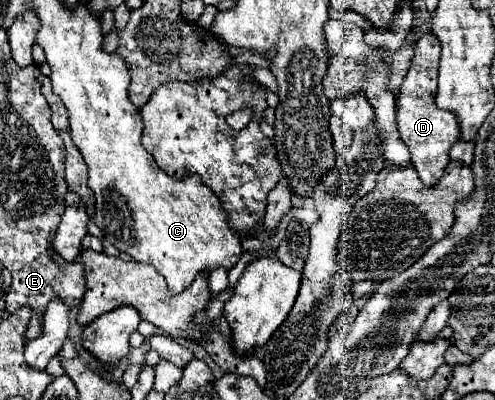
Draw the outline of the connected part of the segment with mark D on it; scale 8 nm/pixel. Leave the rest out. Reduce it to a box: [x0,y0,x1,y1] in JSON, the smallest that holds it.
[396,32,458,186]

